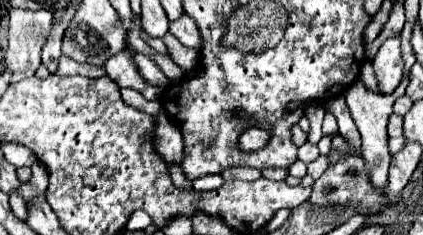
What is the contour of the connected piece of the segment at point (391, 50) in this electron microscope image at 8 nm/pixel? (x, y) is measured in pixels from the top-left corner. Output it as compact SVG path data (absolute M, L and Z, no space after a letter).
M400 36L396 38L388 38L378 54L372 60L374 66L374 74L378 78L378 90L382 94L392 94L394 88L400 84L402 80L402 72L404 72L404 60L402 60L402 52L400 52Z

